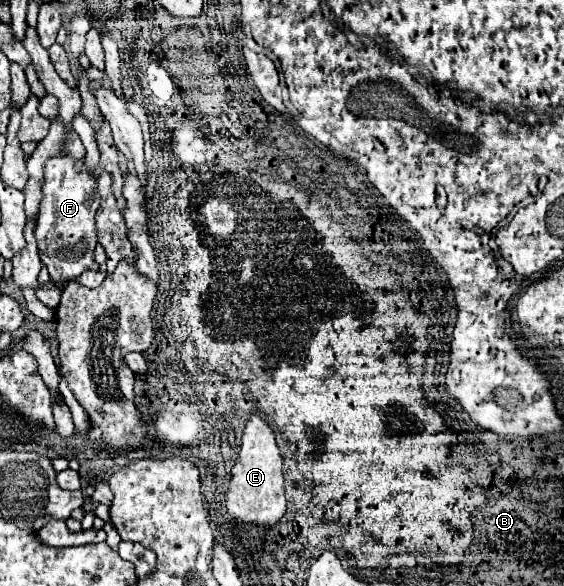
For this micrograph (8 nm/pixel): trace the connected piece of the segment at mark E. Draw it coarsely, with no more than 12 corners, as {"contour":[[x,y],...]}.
{"contour":[[248,418],[226,489],[232,518],[272,528],[286,514],[282,456]]}

